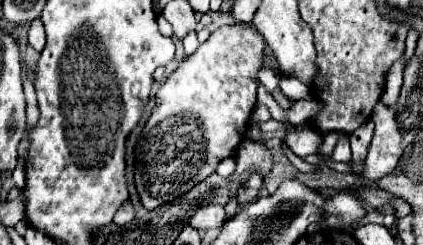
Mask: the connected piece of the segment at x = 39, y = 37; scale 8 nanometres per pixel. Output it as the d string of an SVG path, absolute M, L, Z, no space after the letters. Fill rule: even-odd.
M35 19L29 27L29 45L35 49L35 51L43 51L45 47L45 29L43 29L43 23L41 19Z

